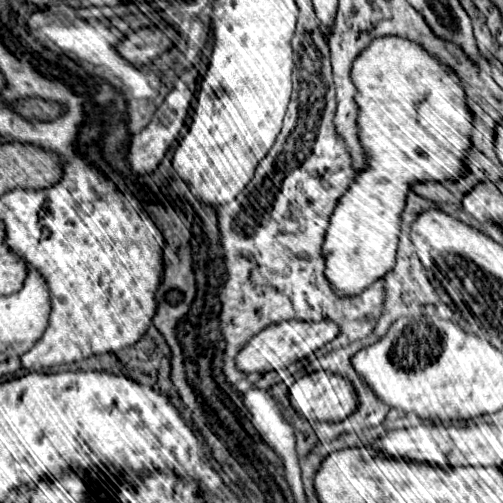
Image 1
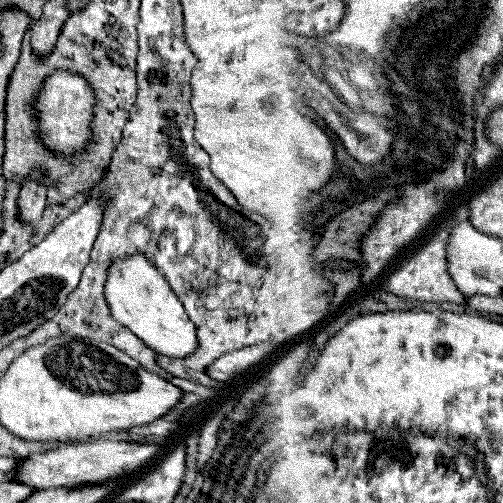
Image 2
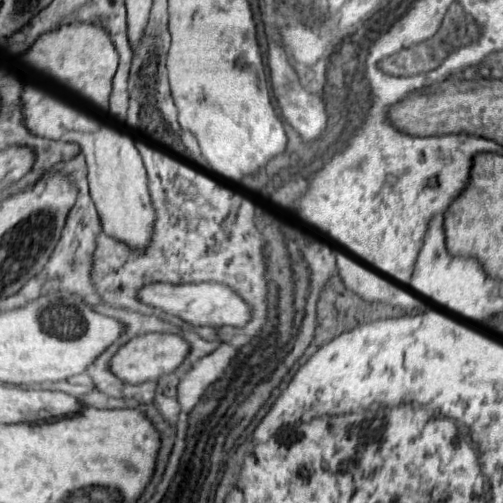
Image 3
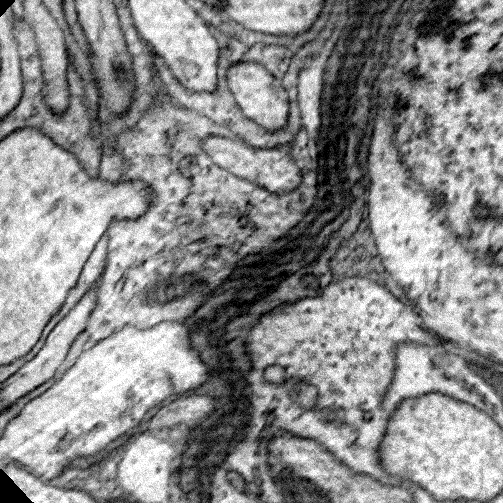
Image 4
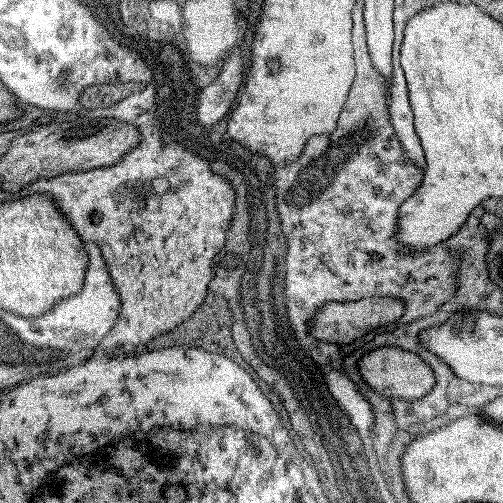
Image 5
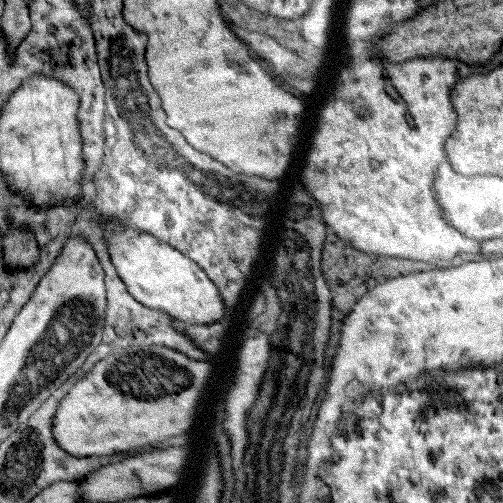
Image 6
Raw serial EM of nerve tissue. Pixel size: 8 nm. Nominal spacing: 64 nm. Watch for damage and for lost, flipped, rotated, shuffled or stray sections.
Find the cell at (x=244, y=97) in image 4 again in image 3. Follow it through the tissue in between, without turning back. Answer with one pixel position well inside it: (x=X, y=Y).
(x=145, y=358)

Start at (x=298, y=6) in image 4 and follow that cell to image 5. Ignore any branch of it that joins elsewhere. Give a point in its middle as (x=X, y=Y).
(x=479, y=485)

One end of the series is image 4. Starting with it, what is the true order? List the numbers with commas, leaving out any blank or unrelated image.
4, 5, 3, 1, 6, 2

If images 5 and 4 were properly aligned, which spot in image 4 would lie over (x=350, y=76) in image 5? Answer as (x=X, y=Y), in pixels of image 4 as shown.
(x=86, y=358)

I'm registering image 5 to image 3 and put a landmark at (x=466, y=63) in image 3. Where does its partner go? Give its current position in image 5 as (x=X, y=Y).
(x=50, y=111)

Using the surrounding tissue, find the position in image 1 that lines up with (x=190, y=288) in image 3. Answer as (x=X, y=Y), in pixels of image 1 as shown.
(x=305, y=325)

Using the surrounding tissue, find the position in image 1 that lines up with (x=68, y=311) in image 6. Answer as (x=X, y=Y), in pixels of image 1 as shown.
(x=457, y=261)

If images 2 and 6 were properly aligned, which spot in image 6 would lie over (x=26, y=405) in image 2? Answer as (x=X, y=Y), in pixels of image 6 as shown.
(x=95, y=425)

